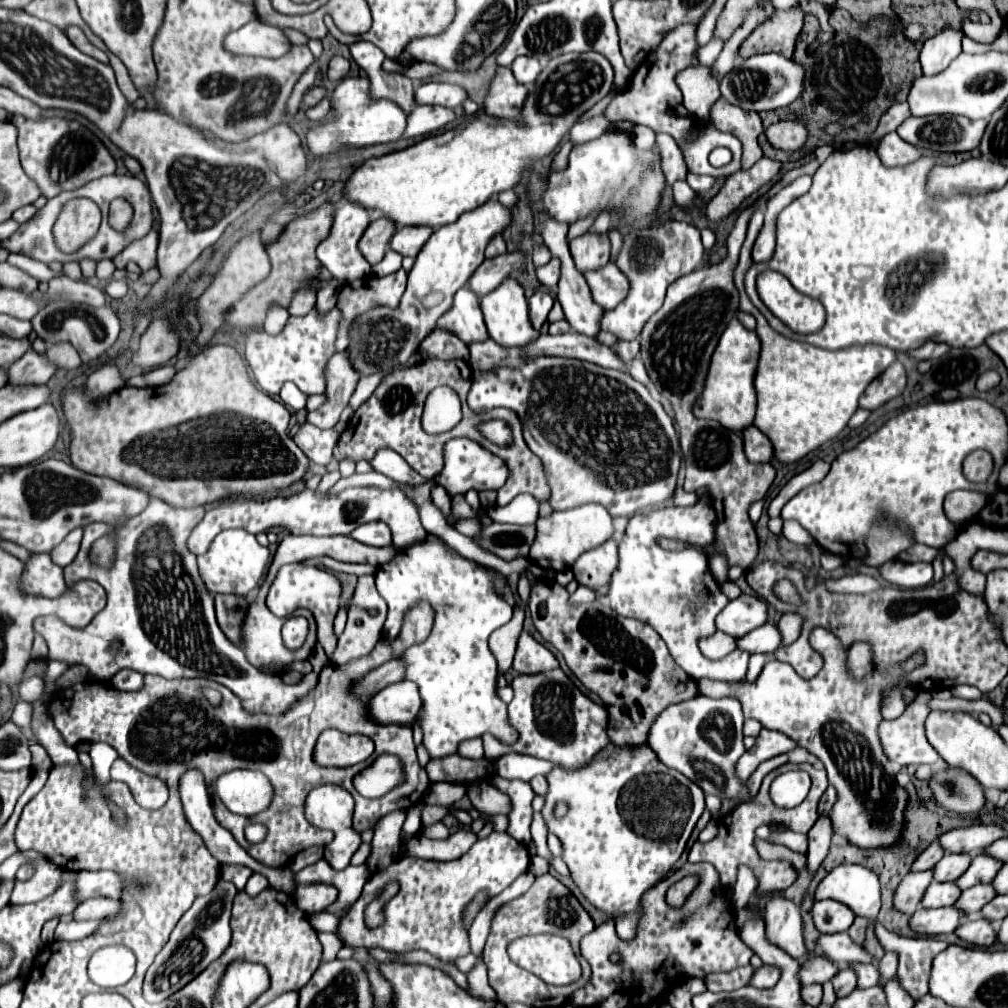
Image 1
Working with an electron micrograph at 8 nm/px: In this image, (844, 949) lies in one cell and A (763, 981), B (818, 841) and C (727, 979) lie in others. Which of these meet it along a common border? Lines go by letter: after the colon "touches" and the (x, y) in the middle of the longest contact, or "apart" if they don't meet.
A: apart
B: apart
C: apart

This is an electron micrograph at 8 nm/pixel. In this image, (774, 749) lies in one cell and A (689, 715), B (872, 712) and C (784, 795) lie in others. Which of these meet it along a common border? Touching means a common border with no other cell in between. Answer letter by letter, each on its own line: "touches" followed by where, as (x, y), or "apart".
A: touches (735, 768)
B: touches (782, 733)
C: apart

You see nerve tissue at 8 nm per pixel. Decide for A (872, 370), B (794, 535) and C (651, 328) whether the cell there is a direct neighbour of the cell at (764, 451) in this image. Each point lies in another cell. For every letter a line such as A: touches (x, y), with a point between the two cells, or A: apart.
A: touches (768, 437)
B: apart
C: touches (747, 457)

